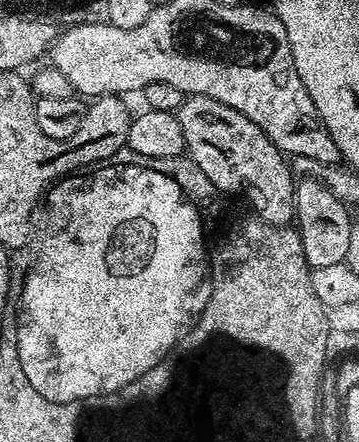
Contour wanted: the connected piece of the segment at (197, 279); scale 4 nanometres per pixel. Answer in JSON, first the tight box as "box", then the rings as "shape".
{"box":[17,165,212,405],"shape":[[[100,165],[92,172],[70,176],[70,182],[57,187],[55,194],[52,194],[52,208],[57,219],[67,220],[68,223],[64,224],[62,229],[58,229],[55,238],[51,239],[50,246],[43,250],[43,256],[32,276],[25,277],[25,287],[22,289],[18,304],[20,312],[17,322],[17,347],[21,355],[23,372],[30,380],[32,390],[44,401],[71,405],[82,403],[85,399],[98,398],[100,395],[119,393],[132,383],[137,383],[150,369],[160,366],[169,358],[170,352],[181,342],[185,332],[196,324],[210,301],[212,292],[210,247],[206,242],[204,220],[200,218],[198,208],[193,205],[191,199],[186,198],[178,183],[164,173],[141,171],[138,168],[116,168],[106,171]]]}

